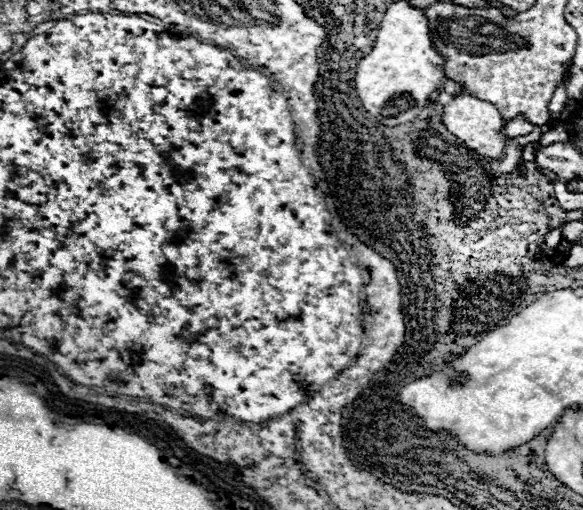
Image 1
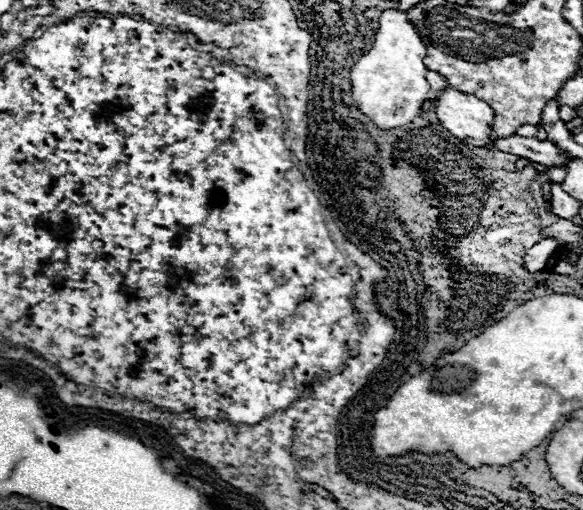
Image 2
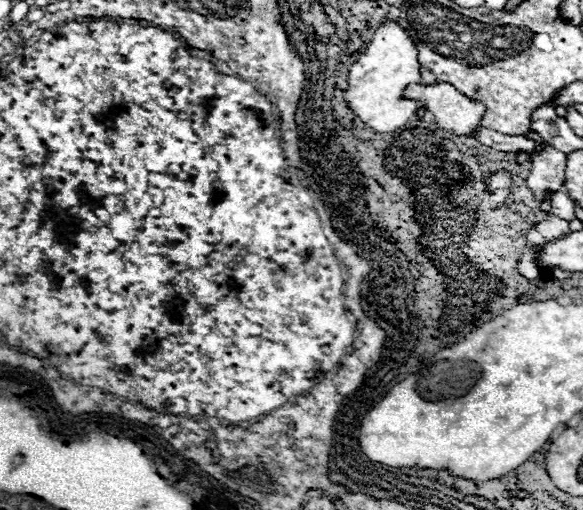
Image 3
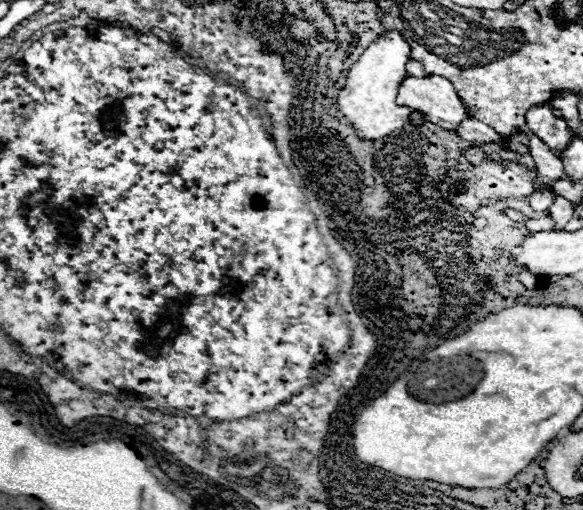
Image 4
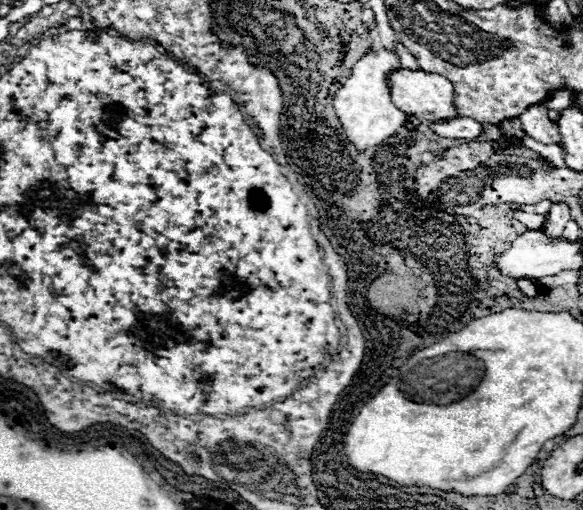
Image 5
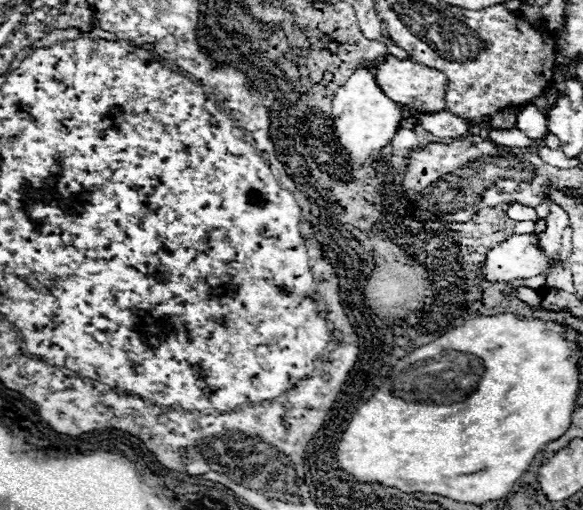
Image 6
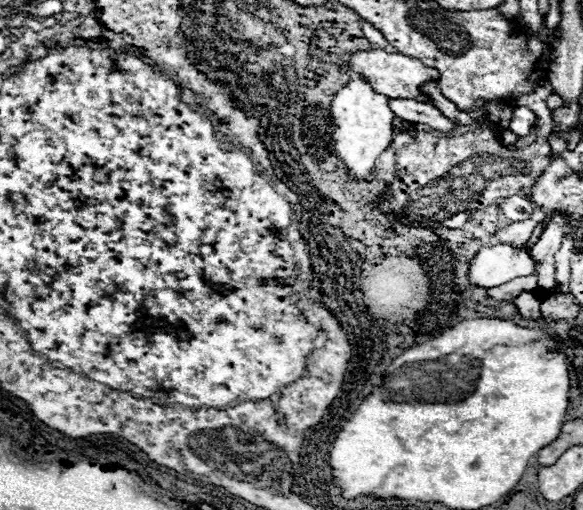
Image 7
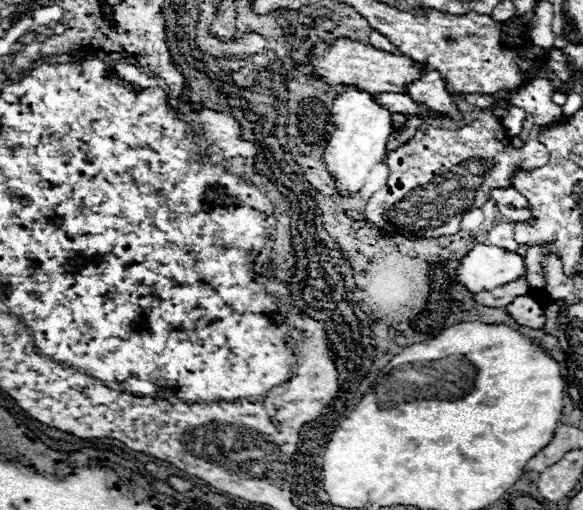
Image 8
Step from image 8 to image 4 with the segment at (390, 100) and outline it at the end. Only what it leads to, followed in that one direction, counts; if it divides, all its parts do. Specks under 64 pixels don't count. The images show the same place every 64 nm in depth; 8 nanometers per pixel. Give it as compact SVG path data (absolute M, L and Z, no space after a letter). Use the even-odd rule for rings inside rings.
M468 118L464 122L460 122L456 134L464 140L472 140L472 142L478 142L478 144L486 144L486 142L496 142L496 140L504 140L504 136L498 136L490 126L482 124L480 120L474 120L474 118Z

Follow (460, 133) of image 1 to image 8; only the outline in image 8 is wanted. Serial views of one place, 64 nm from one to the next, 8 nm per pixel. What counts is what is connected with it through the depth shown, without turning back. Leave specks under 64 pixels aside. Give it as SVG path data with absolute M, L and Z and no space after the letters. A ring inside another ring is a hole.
M346 38L334 40L334 44L316 42L310 48L310 64L312 74L316 78L322 78L328 84L344 84L344 86L356 86L358 90L368 90L370 94L378 92L404 92L404 86L410 82L416 82L422 78L422 72L418 64L412 58L388 54L382 50L376 50L372 46L364 46L360 42L352 42Z

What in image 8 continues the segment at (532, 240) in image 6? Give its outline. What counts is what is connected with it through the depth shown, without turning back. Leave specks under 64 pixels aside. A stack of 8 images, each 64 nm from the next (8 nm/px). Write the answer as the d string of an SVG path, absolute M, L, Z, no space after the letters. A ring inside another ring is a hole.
M476 244L458 266L458 282L474 294L508 284L522 274L522 256L490 244Z

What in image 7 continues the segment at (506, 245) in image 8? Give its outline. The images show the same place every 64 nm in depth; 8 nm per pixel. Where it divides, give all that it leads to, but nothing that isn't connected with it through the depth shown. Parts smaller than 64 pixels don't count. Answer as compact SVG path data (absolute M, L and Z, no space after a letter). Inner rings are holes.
M535 208L531 218L524 220L524 222L512 222L510 226L498 230L494 234L494 240L496 242L508 242L510 246L524 246L534 232L536 224L543 220L544 213L539 208Z

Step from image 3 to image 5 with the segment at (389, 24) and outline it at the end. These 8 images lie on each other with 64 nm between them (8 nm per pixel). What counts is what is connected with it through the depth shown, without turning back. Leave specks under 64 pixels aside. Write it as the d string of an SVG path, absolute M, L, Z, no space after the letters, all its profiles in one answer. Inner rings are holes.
M382 50L378 54L364 54L360 62L354 64L350 78L334 96L334 110L340 118L340 126L348 138L360 152L368 150L370 146L382 144L386 138L394 136L400 126L406 122L406 114L398 110L390 100L390 90L386 84L386 76L390 70L400 68L400 60L394 52Z

